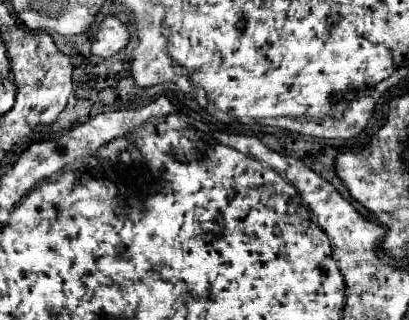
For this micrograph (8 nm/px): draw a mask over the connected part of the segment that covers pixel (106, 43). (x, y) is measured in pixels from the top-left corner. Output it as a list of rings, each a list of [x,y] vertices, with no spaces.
[[[108,16],[92,38],[92,54],[102,58],[118,54],[122,48],[128,46],[130,32],[132,28],[126,22],[120,22],[116,16]]]

